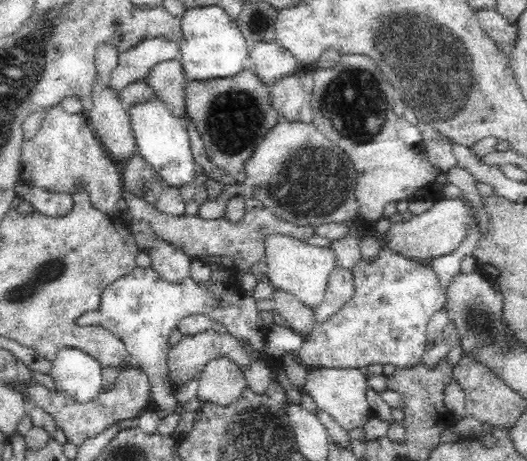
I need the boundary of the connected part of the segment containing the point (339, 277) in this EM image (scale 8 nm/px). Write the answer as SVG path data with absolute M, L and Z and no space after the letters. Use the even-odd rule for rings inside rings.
M344 268L334 270L328 278L328 290L326 290L324 302L314 308L316 324L330 320L330 316L334 316L348 300L352 300L354 294L356 294L354 276L350 272L346 272Z

